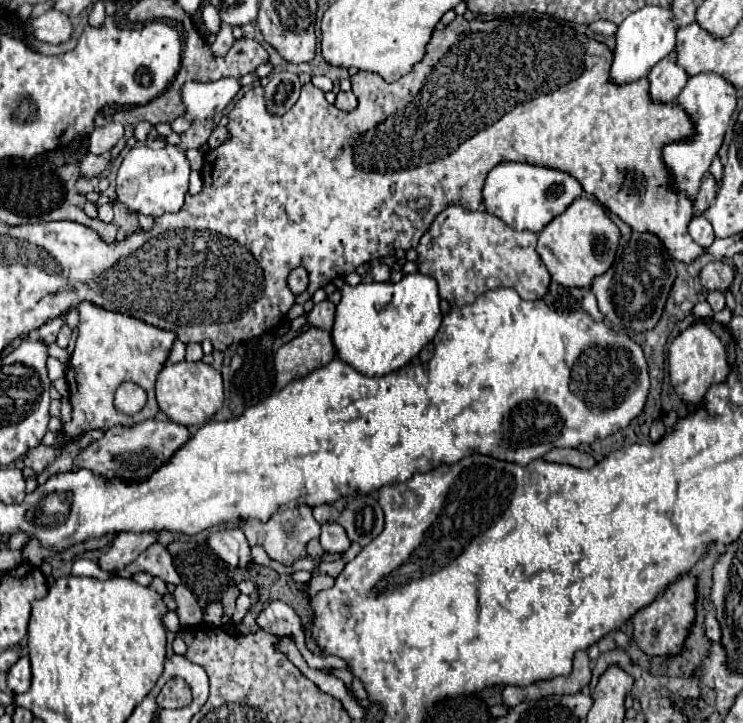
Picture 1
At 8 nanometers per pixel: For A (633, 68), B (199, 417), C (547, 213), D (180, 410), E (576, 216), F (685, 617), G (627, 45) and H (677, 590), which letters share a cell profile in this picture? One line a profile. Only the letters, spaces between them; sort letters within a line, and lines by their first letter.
A G
B D
C
E
F H

